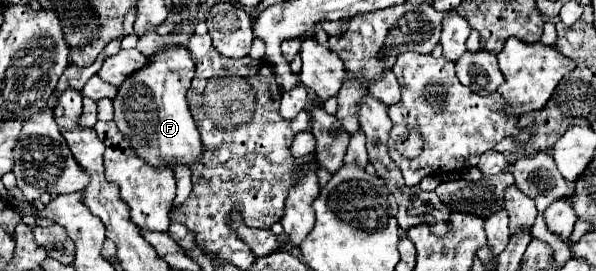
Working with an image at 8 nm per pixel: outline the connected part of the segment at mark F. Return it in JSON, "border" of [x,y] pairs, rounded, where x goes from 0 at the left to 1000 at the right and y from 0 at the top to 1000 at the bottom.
{"border":[[[310,173],[263,188],[250,240],[213,284],[190,365],[200,483],[220,520],[220,542],[253,609],[307,601],[320,616],[341,565],[341,528],[314,387],[314,336],[327,269],[327,232]]]}

